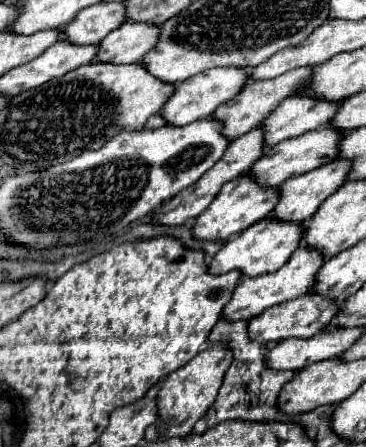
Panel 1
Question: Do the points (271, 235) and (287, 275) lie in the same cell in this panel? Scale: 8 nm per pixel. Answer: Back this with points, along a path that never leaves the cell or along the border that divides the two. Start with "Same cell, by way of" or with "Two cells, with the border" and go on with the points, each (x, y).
Two cells, with the border (242, 278), (259, 277), (259, 275), (266, 275), (267, 273), (277, 271), (290, 259), (293, 251), (302, 244)

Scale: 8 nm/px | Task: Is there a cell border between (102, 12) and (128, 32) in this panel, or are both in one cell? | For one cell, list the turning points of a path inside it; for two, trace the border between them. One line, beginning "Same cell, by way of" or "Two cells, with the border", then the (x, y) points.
Two cells, with the border (97, 45), (111, 31), (114, 31), (115, 29), (117, 29), (117, 27), (119, 27), (119, 25), (122, 25), (126, 22)

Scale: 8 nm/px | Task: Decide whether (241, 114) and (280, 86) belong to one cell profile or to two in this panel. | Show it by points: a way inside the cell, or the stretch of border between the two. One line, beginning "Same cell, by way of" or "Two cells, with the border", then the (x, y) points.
Same cell, by way of (265, 102)

